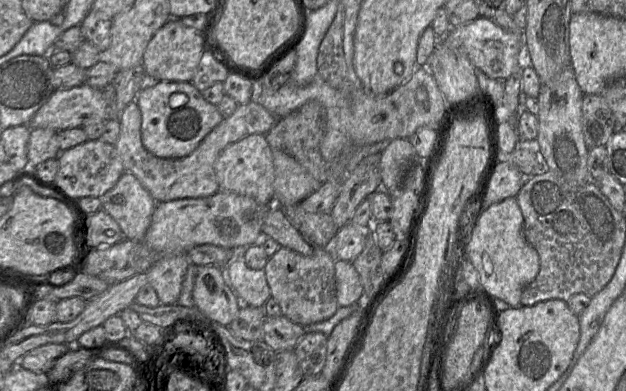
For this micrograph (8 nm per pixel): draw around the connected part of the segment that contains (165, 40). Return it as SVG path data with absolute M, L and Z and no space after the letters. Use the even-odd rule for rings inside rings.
M170 18L155 32L143 53L147 81L191 82L203 52L197 31L182 24L180 19Z

